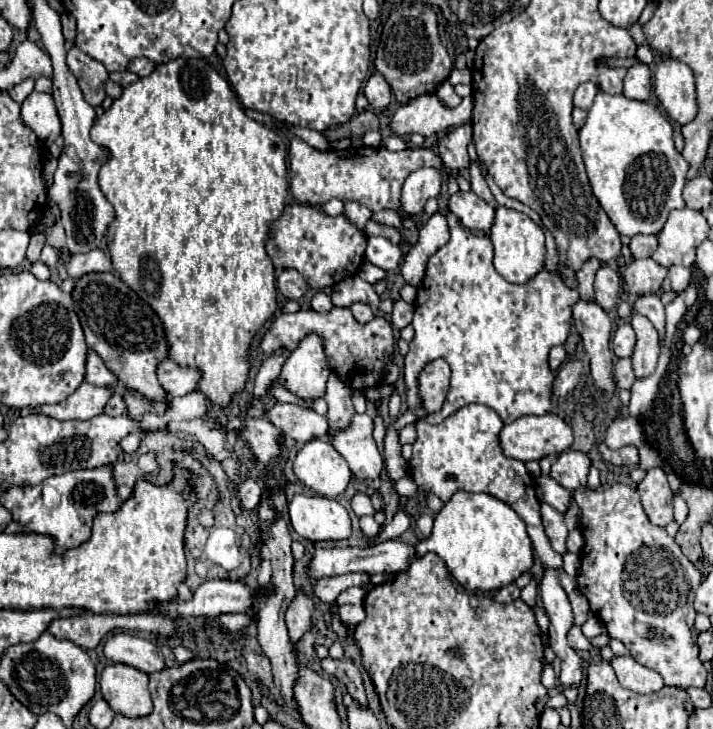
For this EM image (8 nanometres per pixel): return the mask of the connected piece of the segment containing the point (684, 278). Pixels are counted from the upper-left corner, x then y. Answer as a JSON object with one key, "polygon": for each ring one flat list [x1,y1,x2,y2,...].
{"polygon":[[673,265,669,269,669,279,671,279,671,291,673,293,681,293,685,291,691,282,691,268,683,267,682,265]]}

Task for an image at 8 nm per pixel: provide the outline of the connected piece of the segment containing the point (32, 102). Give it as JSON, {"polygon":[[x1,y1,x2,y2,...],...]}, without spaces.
{"polygon":[[33,91,21,105,21,117,46,147,61,135,61,119,51,93]]}

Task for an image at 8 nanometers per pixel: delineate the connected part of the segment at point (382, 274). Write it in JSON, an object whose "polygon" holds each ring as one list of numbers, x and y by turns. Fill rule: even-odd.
{"polygon":[[365,261,363,265,361,265,361,271,357,273,363,281,367,281,367,283,371,283,371,285,375,285,375,283,379,283,381,279,385,279,387,277,387,271,383,271,383,269,379,269,379,267,375,267,373,263,369,263,369,261]]}

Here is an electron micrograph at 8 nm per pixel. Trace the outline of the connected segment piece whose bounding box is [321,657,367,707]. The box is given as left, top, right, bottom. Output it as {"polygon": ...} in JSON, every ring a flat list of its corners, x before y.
{"polygon":[[343,657,343,659,323,659,321,661,321,667,327,675,335,677,339,683,345,683,347,691,353,695,355,701,361,703,361,707,367,707,367,697,365,697,365,687,363,687,363,679,361,679,361,671,359,667,349,659,349,657]]}

